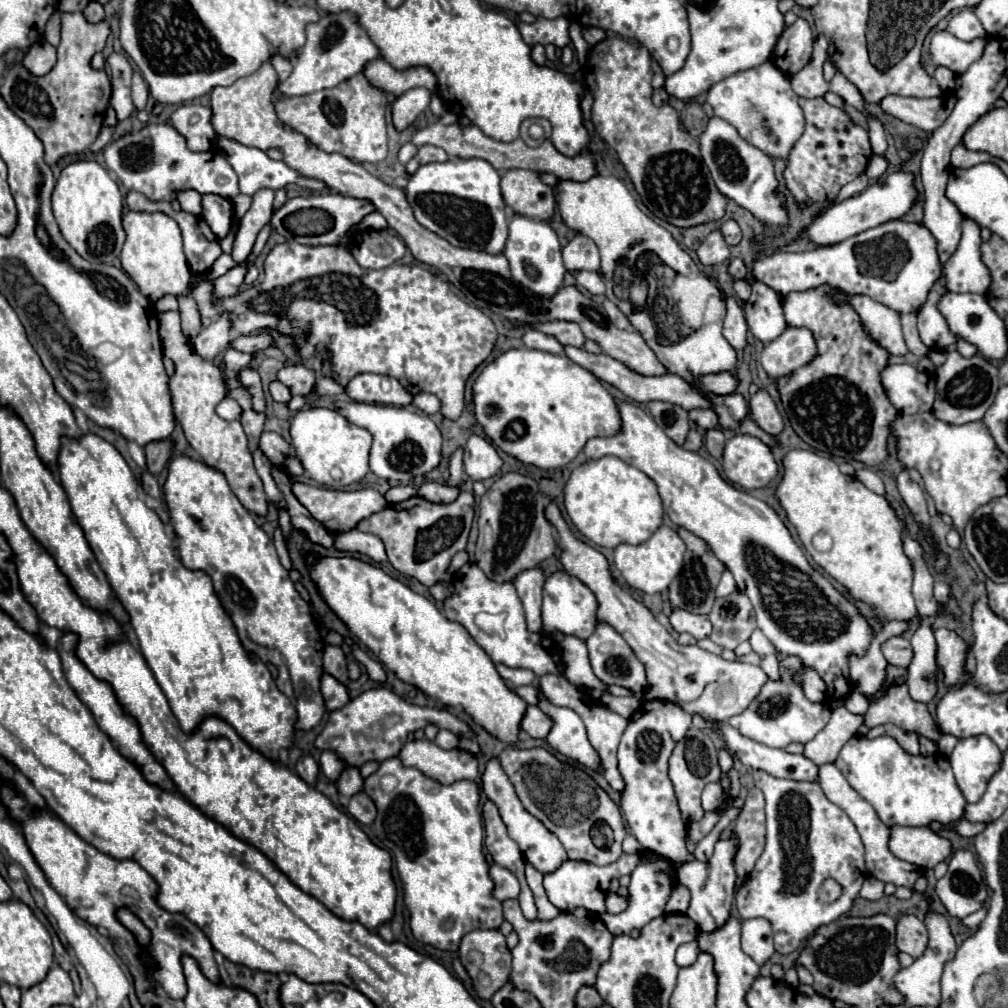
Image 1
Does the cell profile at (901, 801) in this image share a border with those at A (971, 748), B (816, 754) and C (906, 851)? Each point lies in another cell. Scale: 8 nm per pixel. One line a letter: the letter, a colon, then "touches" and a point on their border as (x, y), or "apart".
A: touches (955, 780)
B: touches (843, 745)
C: touches (910, 826)

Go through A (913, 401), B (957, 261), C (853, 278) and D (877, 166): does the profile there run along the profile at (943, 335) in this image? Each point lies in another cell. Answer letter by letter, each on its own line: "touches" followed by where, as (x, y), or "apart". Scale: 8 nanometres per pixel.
A: apart
B: touches (945, 281)
C: touches (929, 292)
D: apart

